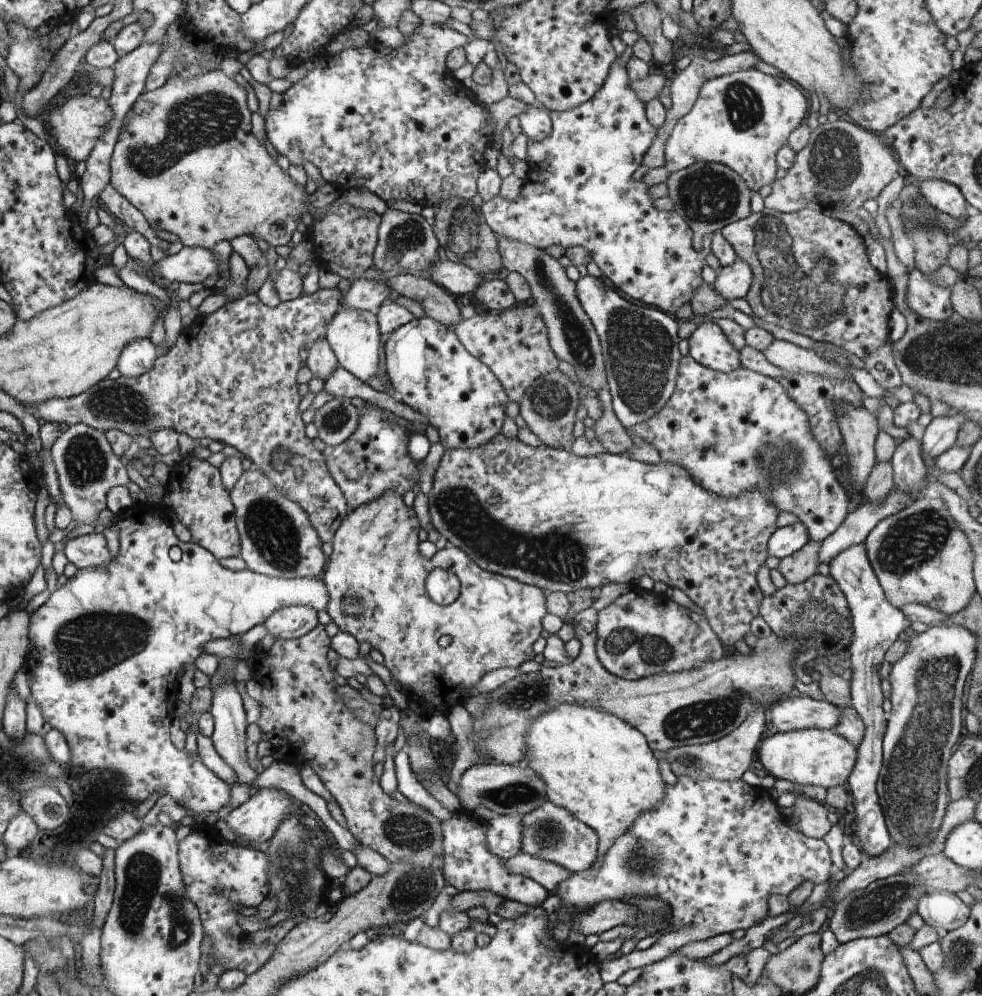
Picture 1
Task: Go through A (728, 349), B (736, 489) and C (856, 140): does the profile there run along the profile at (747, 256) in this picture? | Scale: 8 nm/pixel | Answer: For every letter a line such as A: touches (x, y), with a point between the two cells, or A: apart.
A: apart
B: apart
C: touches (793, 211)

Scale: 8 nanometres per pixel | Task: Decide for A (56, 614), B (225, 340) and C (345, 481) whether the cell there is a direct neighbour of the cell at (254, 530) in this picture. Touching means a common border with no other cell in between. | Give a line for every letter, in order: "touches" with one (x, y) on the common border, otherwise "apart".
A: touches (280, 576)
B: touches (290, 500)
C: apart

